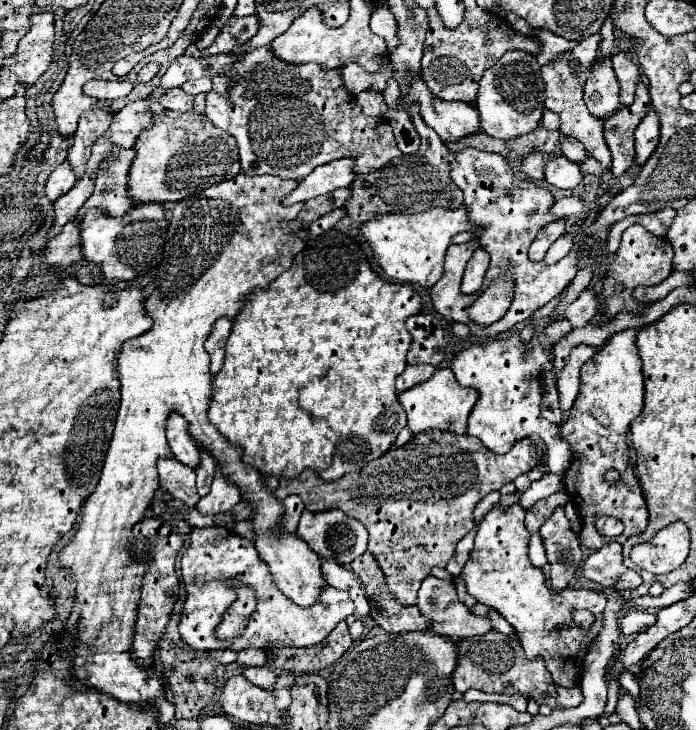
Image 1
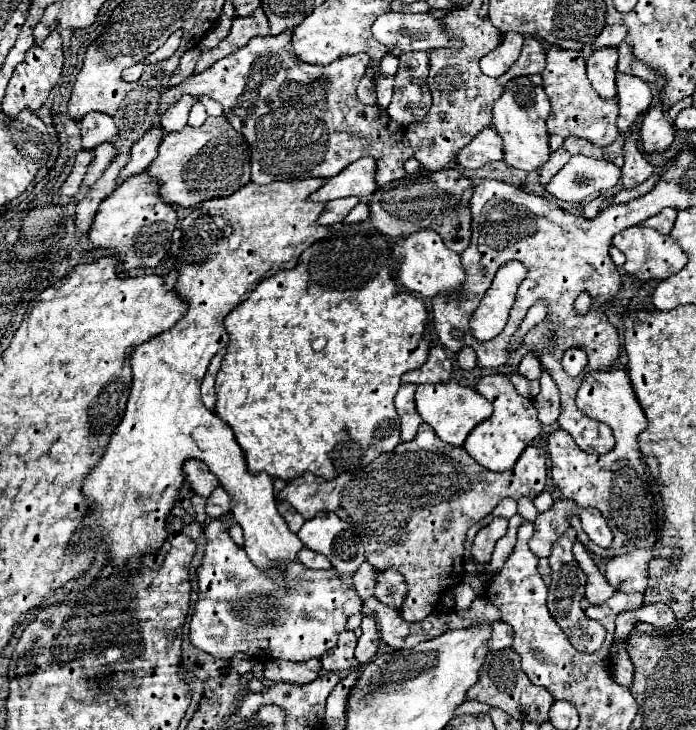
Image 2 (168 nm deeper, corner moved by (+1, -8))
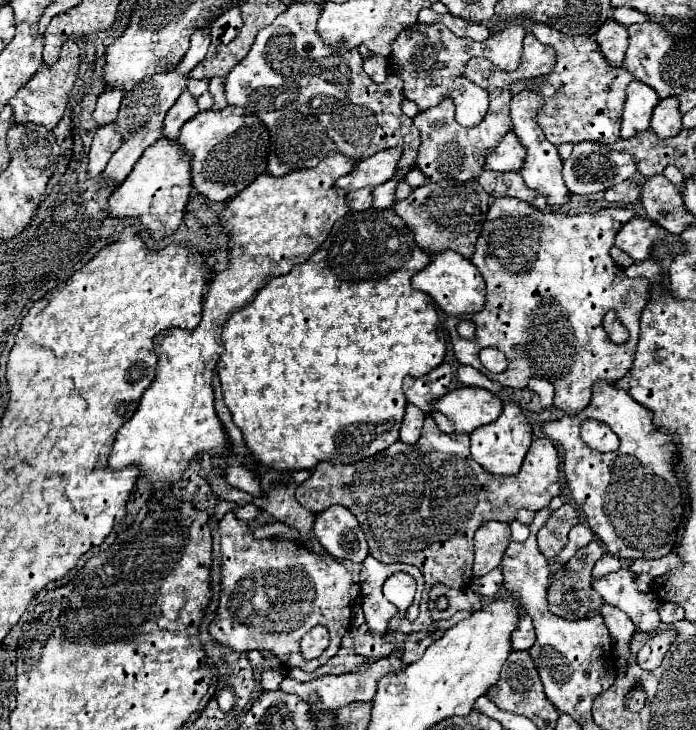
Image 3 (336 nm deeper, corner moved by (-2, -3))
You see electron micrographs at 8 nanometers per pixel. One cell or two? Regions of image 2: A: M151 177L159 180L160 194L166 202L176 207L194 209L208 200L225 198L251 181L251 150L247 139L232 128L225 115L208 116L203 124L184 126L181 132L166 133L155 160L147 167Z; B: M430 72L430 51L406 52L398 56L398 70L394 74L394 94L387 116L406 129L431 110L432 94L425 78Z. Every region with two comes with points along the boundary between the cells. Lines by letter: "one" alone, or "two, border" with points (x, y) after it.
A: one
B: one

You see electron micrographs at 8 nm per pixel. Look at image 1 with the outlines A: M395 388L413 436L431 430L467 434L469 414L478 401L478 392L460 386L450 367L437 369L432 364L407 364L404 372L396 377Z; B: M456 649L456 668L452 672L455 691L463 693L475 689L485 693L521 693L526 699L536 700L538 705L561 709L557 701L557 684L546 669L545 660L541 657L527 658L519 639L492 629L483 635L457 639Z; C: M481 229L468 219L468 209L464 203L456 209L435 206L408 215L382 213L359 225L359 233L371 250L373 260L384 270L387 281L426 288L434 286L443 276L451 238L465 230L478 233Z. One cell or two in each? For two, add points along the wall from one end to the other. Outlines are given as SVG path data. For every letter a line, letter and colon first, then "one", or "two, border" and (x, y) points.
A: two, border (437, 369), (424, 381), (419, 381), (397, 393)
B: one
C: one

